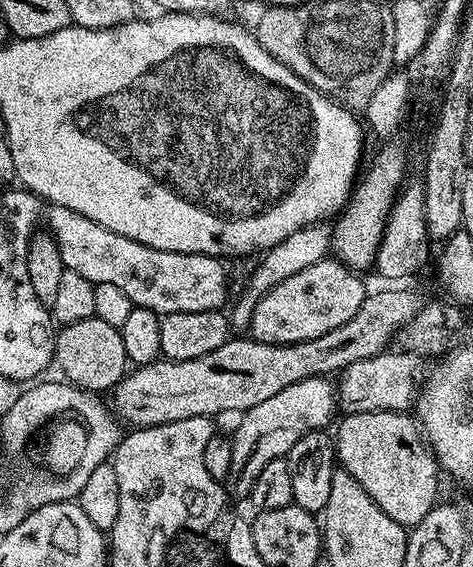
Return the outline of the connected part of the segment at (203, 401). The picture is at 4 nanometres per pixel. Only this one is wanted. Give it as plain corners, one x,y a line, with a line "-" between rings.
378,291
375,295
373,292
367,294
358,312
348,321
344,321
340,329
332,329
332,333
324,333
324,337
312,341
272,345
261,343
252,337
231,337
224,345
220,345
220,349
212,349
212,353
204,353
204,357
196,357
192,361
176,361
162,357
156,363
143,363
135,366
114,386
113,414
123,424
130,423
126,425
137,429
184,421
188,417
219,417
218,415
224,414
225,411
247,411
252,409
252,405
260,405
260,401
268,401
268,397
282,392
287,385
296,385
296,381
333,376
352,365
352,361
364,361
387,350
395,342
398,328
410,323
412,317
416,317
416,313
422,310
423,306
424,299
414,291

